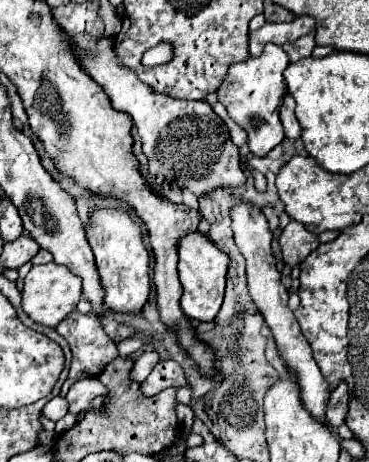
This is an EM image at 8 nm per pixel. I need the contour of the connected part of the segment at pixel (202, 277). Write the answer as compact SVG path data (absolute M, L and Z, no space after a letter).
M202 233L186 235L178 247L178 273L184 287L180 307L186 317L196 321L214 321L220 311L222 297L224 297L224 283L226 283L226 269L228 269L228 255L222 253L210 239Z

